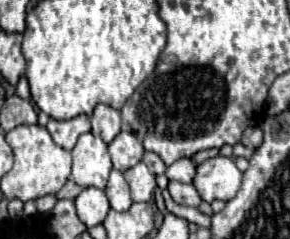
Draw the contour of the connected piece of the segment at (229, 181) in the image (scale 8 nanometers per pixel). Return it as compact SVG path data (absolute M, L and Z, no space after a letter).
M217 156L197 166L193 186L197 188L199 196L205 202L213 202L213 200L227 202L237 194L241 186L241 178L243 178L243 172L235 166L233 158Z

